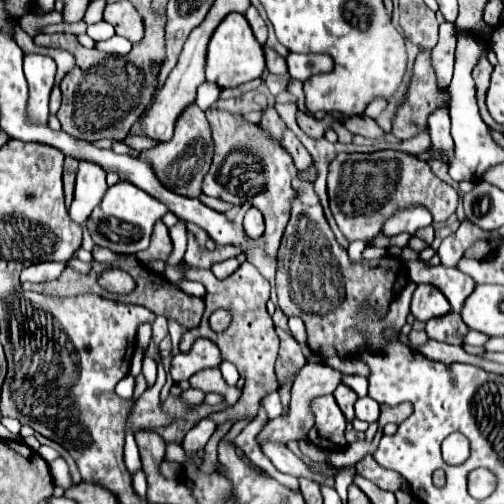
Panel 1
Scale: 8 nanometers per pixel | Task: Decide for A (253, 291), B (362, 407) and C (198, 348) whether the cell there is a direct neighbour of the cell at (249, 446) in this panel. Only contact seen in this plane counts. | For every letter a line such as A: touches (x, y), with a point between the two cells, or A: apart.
A: touches (256, 416)
B: apart
C: apart

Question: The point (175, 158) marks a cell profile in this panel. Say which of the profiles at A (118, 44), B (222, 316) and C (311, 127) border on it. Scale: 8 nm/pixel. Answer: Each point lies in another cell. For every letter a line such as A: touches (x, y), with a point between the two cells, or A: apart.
A: apart
B: apart
C: apart

